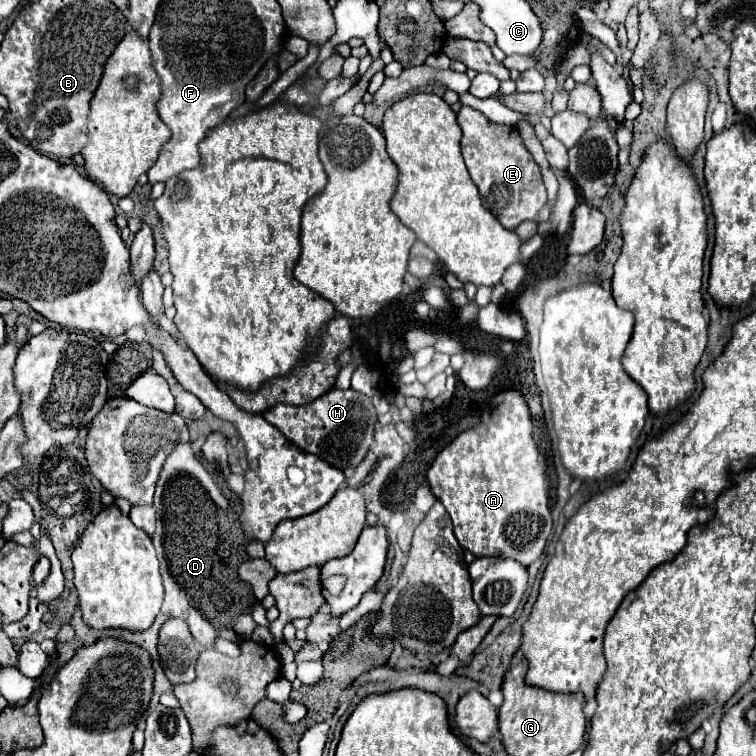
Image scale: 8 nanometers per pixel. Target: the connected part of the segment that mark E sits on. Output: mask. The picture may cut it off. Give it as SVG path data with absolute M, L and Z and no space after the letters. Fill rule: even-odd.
M463 107L457 113L457 121L463 131L463 159L487 211L491 211L507 229L515 229L523 221L535 221L547 201L547 191L541 179L541 169L521 143L519 131L515 127L491 123L483 113L471 107Z

